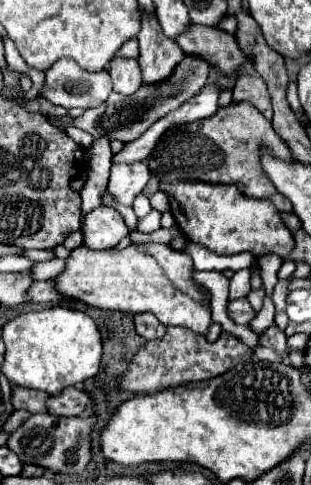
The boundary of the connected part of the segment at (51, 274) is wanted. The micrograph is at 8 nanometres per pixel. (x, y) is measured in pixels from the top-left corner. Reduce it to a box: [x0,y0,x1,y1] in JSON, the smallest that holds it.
[32,259,64,281]

